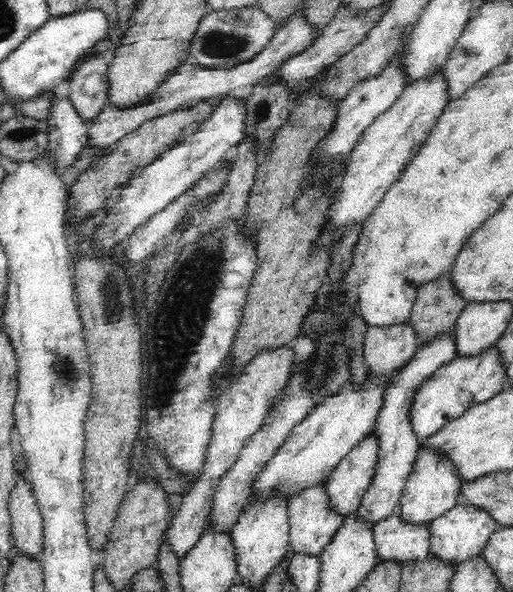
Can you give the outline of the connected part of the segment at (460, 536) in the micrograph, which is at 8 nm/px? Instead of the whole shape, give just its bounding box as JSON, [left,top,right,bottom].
[430,500,497,563]

